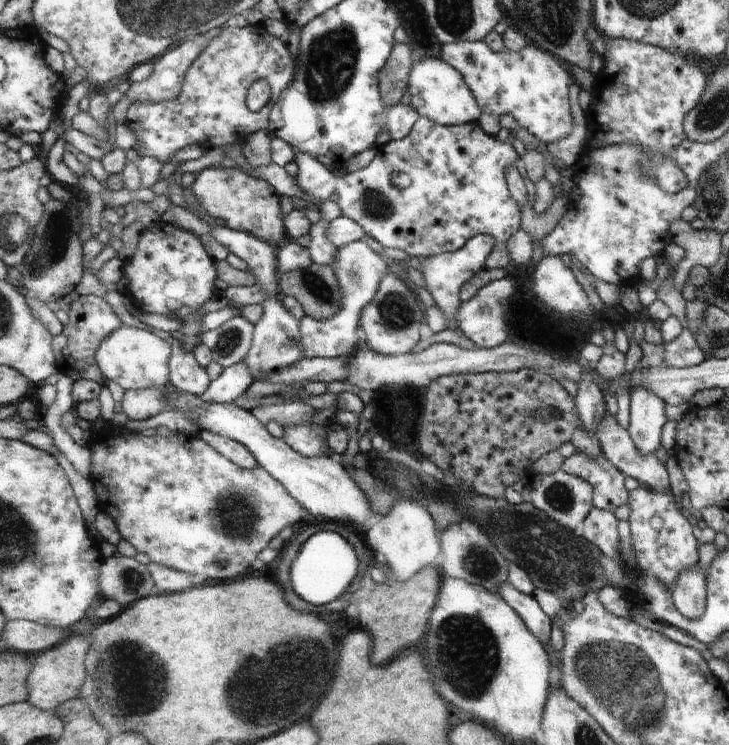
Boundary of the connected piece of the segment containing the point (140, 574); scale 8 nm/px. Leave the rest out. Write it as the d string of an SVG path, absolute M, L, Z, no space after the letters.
M113 554L103 559L98 570L97 588L101 594L100 601L114 601L124 609L132 602L136 603L138 596L156 596L158 594L147 565L139 563L134 557L123 557L120 554Z

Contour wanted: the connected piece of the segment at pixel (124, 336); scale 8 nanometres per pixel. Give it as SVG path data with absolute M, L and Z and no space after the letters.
M122 325L114 336L102 344L102 352L98 352L97 364L102 364L102 372L106 372L105 380L112 380L124 390L168 387L169 360L172 346L152 332L137 327Z

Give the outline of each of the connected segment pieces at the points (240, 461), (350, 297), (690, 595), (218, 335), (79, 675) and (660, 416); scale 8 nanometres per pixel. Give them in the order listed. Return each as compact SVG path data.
M200 430L198 436L209 445L213 446L222 456L233 461L234 464L241 465L242 468L251 469L258 465L256 457L238 441L230 437L210 432L209 430Z
M360 239L339 248L333 269L342 295L340 312L321 321L314 320L308 315L301 318L300 343L304 354L302 359L338 359L348 358L348 354L352 354L352 348L356 348L356 344L364 340L364 334L358 336L362 314L377 294L381 279L386 273L386 264L382 261L382 256L374 251L366 240Z
M698 566L682 570L671 586L674 606L689 619L699 619L705 609L707 580Z
M235 316L220 327L203 332L200 340L209 346L212 360L225 369L246 358L252 346L253 328L250 321Z
M67 636L62 644L37 653L34 657L34 668L29 678L30 701L34 706L45 711L53 711L56 707L65 703L67 700L78 697L78 690L85 682L86 678L86 652L90 644L84 640L84 637Z
M635 386L630 393L630 433L639 453L650 454L661 445L662 426L668 420L665 400L645 386Z

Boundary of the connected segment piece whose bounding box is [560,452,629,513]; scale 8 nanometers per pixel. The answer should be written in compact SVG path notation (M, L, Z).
M574 453L565 458L560 469L580 476L592 485L594 507L615 513L620 506L628 503L629 492L624 487L625 476L604 453L597 457Z

